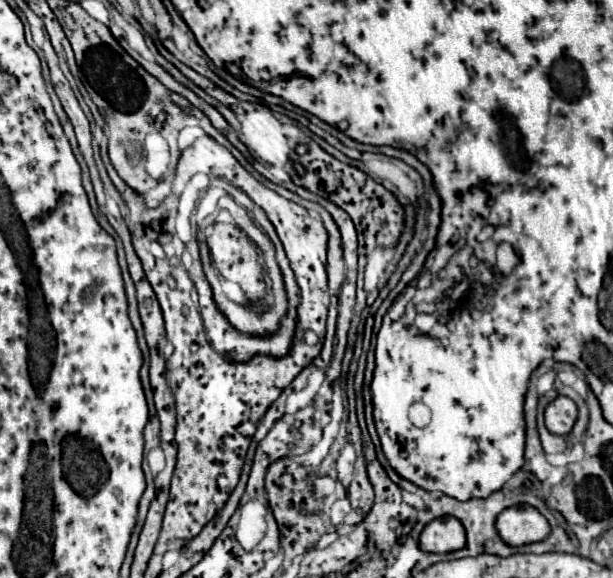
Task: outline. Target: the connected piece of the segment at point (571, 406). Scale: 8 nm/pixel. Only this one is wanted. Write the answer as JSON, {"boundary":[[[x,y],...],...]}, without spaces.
{"boundary":[[[558,395],[546,407],[546,413],[544,413],[546,427],[554,435],[566,435],[566,433],[570,433],[576,417],[578,417],[576,403],[570,397],[564,397],[564,395]]]}

